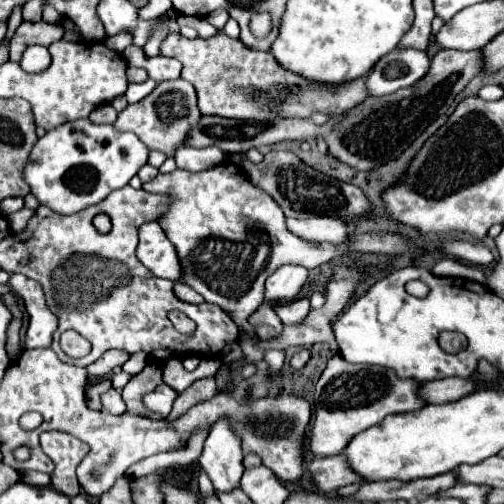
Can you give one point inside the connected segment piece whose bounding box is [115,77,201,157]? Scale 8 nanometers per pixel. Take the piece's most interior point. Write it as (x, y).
(162, 120)

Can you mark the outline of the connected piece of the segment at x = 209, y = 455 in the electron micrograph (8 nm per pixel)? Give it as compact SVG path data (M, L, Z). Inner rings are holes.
M219 419L213 425L209 437L205 439L203 453L197 461L213 481L215 493L227 493L241 487L239 481L245 471L241 463L243 451L241 451L241 441L229 429L229 421Z

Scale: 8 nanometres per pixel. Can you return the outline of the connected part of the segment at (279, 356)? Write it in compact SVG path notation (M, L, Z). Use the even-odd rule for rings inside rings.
M267 351L265 353L265 361L269 363L269 373L275 373L285 363L285 351Z

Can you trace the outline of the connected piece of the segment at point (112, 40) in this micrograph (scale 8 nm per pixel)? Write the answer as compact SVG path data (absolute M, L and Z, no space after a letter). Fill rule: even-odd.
M119 33L115 37L107 37L105 39L105 45L109 45L111 49L115 49L117 53L121 53L125 47L129 47L133 41L133 37L127 37L127 33Z

